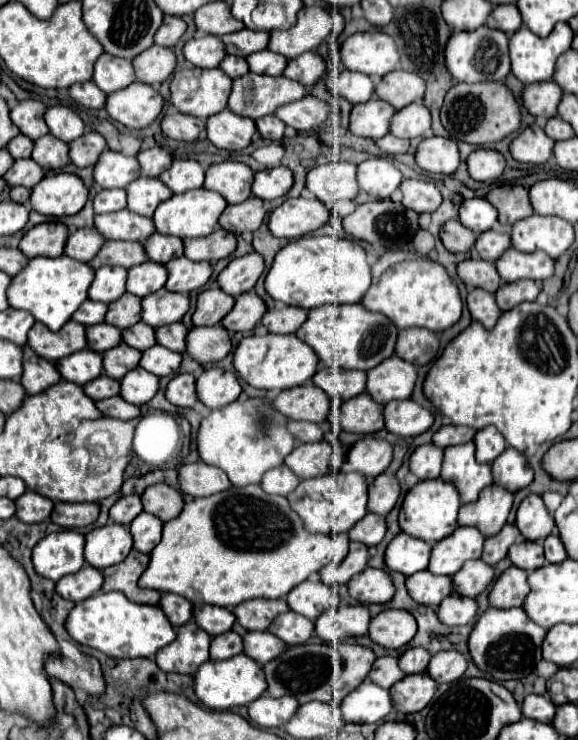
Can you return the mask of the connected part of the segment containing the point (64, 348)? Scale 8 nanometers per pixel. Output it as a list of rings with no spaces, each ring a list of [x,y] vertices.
[[[67,321],[57,333],[53,333],[45,325],[35,323],[29,331],[29,345],[39,357],[47,361],[59,361],[61,357],[87,347],[85,325],[77,321]]]

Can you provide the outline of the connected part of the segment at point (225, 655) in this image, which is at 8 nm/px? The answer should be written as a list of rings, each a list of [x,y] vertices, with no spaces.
[[[235,631],[215,635],[211,641],[211,659],[229,659],[243,653],[243,637]]]

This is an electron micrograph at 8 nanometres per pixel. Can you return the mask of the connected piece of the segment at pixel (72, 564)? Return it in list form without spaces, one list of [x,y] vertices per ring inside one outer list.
[[[59,531],[33,547],[33,565],[41,577],[59,581],[85,565],[85,537],[79,531]]]

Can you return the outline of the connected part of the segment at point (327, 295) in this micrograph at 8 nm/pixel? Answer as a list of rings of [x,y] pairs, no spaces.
[[[301,237],[297,241],[287,243],[273,259],[273,265],[265,277],[265,289],[275,301],[283,301],[285,305],[313,309],[327,303],[343,305],[343,303],[361,303],[363,295],[371,285],[371,265],[367,263],[365,249],[351,239],[339,237]]]

